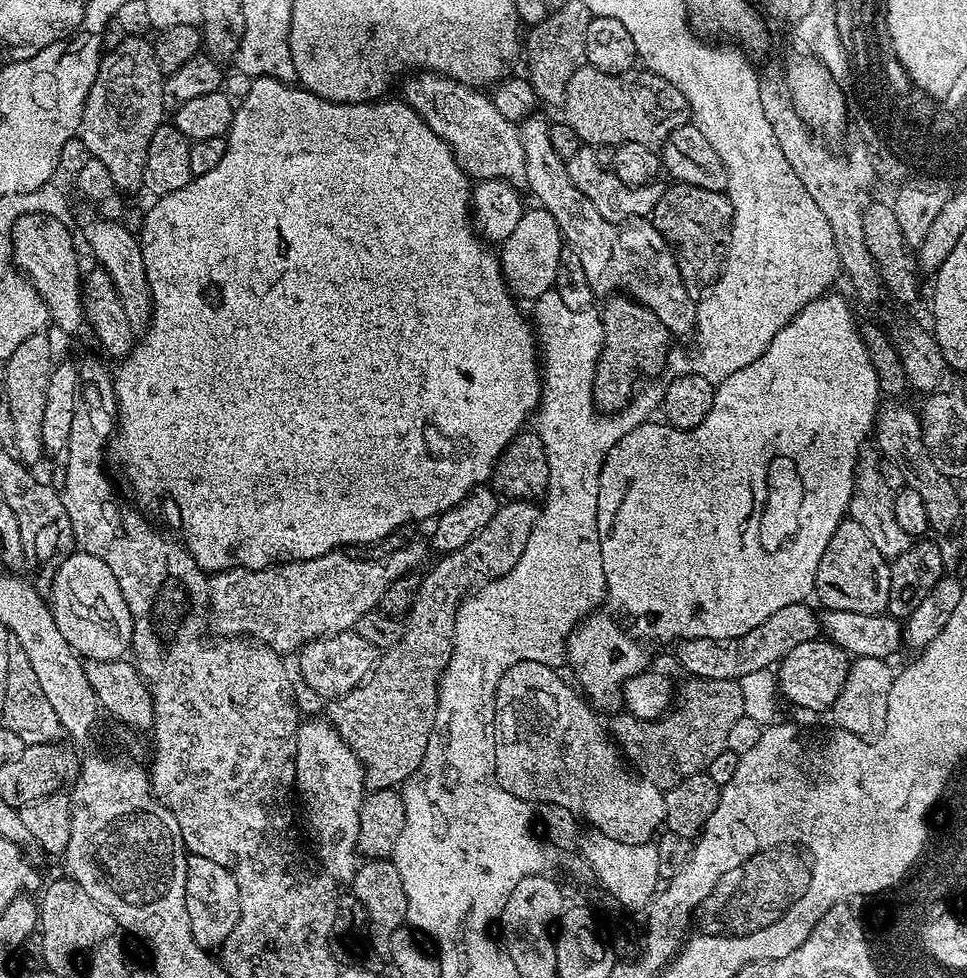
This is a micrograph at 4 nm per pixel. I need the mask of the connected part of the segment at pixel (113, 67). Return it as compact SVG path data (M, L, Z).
M125 36L114 51L103 53L94 86L90 86L78 137L90 156L110 170L114 186L121 193L141 191L150 138L166 120L164 78L155 47L145 37Z

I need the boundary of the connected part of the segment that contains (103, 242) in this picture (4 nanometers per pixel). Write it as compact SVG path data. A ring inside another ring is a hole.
M88 212L80 216L80 228L84 231L84 240L92 247L96 255L95 263L108 273L114 288L117 290L118 298L125 307L126 315L130 320L130 326L136 334L143 333L152 319L152 291L150 282L146 278L146 262L142 262L142 250L139 239L128 228L123 228L123 223L115 219L100 218L92 220Z

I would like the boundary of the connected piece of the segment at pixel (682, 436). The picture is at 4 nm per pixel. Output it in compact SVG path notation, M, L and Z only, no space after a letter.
M825 294L818 297L814 302L810 302L799 315L795 316L785 328L778 332L772 345L757 360L750 362L750 366L746 366L741 372L735 372L734 374L730 374L730 378L721 380L718 385L718 391L714 394L714 406L710 410L710 414L706 414L704 421L696 428L691 428L689 432L681 432L677 428L671 428L671 426L663 422L657 422L657 424L655 422L640 424L634 430L630 430L630 434L623 436L613 448L607 449L603 453L604 461L602 462L602 470L598 478L598 518L596 519L596 529L598 530L598 538L602 546L602 566L604 567L606 582L608 583L608 595L603 605L597 608L592 615L584 617L580 621L580 625L568 635L568 651L566 653L567 667L572 667L572 672L576 675L577 680L575 680L575 683L582 689L583 695L593 709L599 710L601 713L615 713L622 704L622 685L628 679L634 678L635 675L645 671L649 667L648 659L663 644L672 646L681 640L697 640L698 638L733 640L750 630L754 630L754 626L762 626L762 622L766 622L766 618L770 618L770 614L775 614L777 610L782 610L782 606L794 606L795 604L805 603L809 599L807 596L811 597L813 595L816 587L816 575L818 574L818 562L822 562L822 554L826 551L826 542L830 542L830 538L834 538L834 530L838 530L840 523L848 516L850 498L852 497L854 482L856 481L856 461L860 458L861 448L865 447L866 441L873 435L876 412L882 404L878 374L874 374L874 366L870 362L868 348L864 344L864 339L860 336L858 320L852 317L852 308L842 297L832 295Z

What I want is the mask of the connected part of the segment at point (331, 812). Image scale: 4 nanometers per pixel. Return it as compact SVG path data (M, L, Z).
M327 718L305 719L300 725L296 739L294 792L303 819L304 816L308 819L308 828L312 831L311 847L321 868L341 885L351 885L358 867L358 824L366 799L364 768Z

